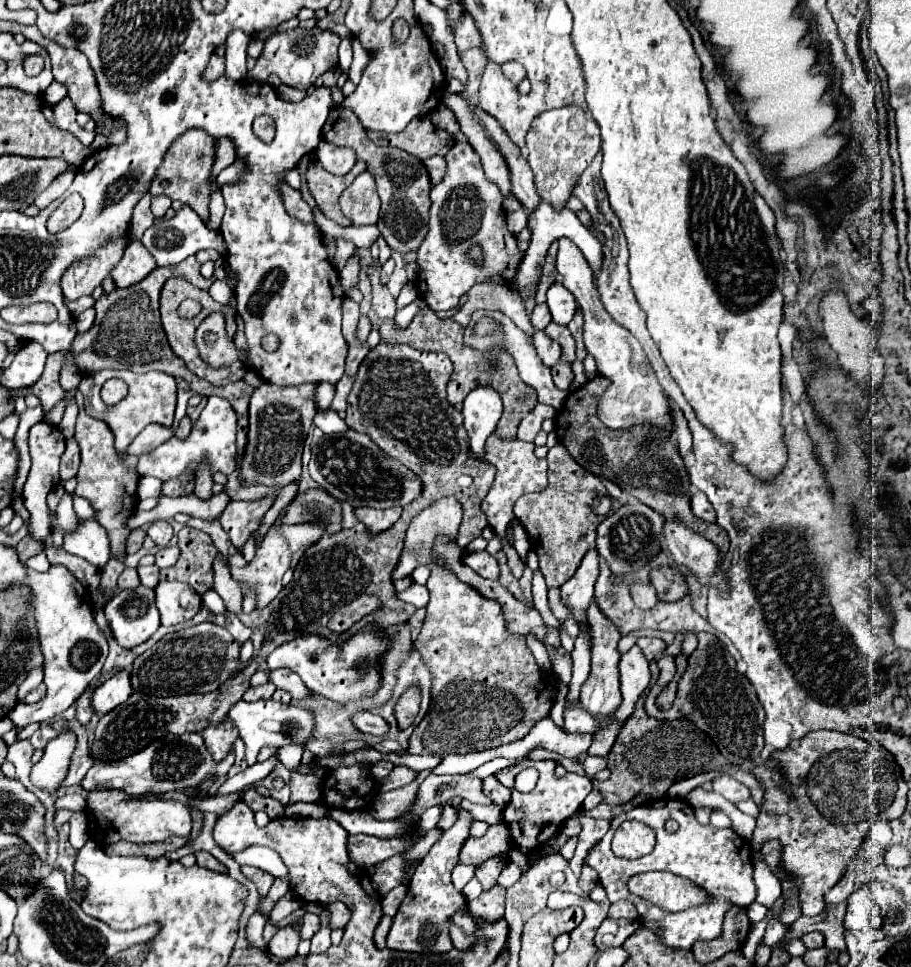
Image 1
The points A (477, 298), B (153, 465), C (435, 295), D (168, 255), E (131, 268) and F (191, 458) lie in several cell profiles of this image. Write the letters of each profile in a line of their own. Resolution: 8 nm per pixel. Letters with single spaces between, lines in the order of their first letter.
A
B F
C
D
E

